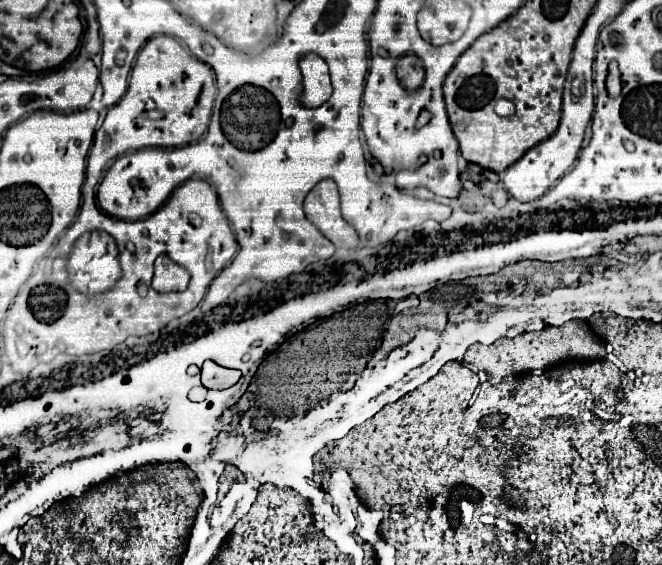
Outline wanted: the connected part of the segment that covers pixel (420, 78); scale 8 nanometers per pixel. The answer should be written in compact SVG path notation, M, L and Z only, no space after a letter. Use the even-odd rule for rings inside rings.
M406 54L396 62L398 80L408 92L416 92L416 88L422 86L422 82L424 82L424 72L422 70L424 70L422 60L414 54Z

